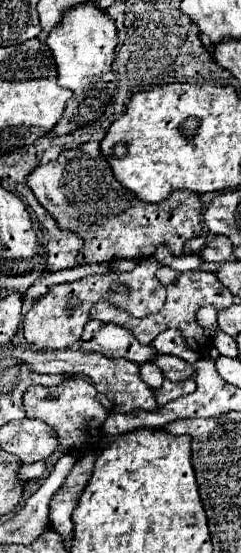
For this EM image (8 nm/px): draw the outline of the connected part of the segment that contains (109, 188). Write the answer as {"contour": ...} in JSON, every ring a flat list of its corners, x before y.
{"contour":[[85,143,81,147,65,149,57,159,39,165,29,177,27,187,33,191,37,201,53,215,57,225,67,231,75,231,83,237,85,247,81,249,81,263,103,263,115,259,147,259,151,257,157,247,165,245,173,255,183,253,183,245,191,237,201,235,201,201,197,193,189,191,175,191,167,199,159,203,143,203,137,201,133,193,129,193,125,187,121,187,113,173,109,163,99,151,99,143]]}

